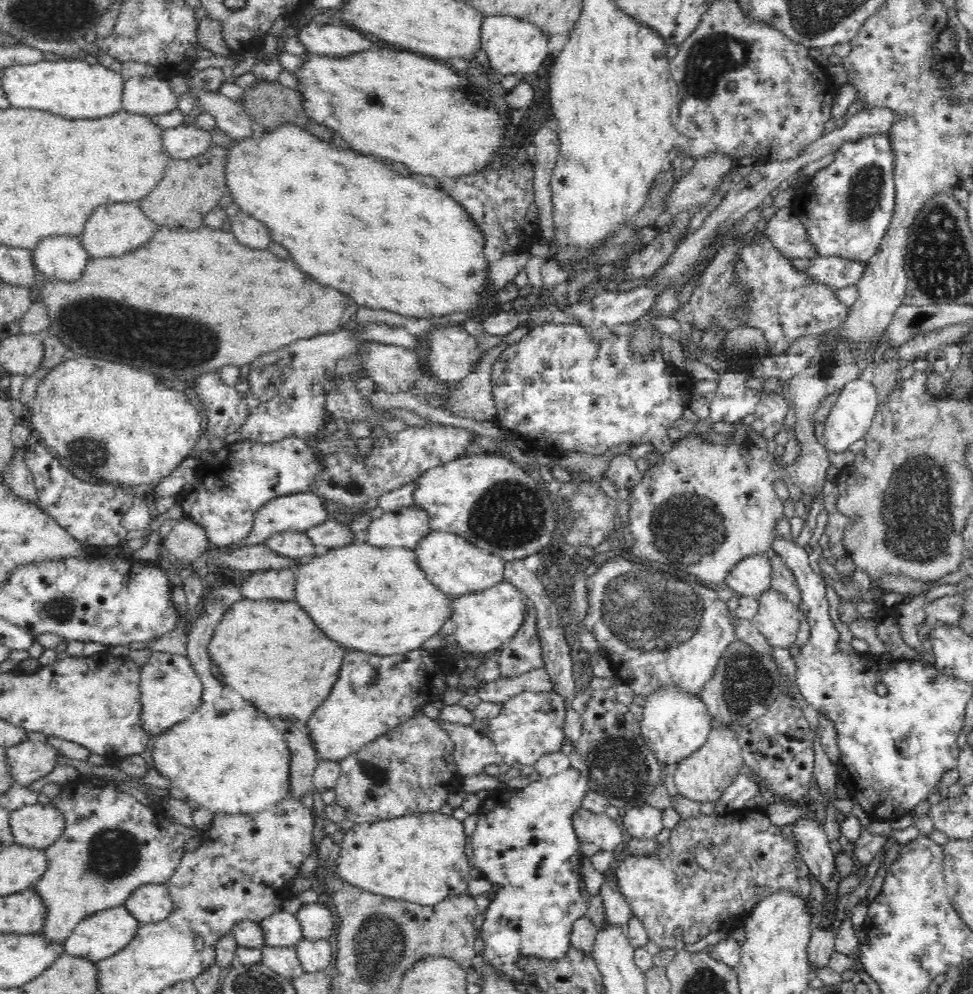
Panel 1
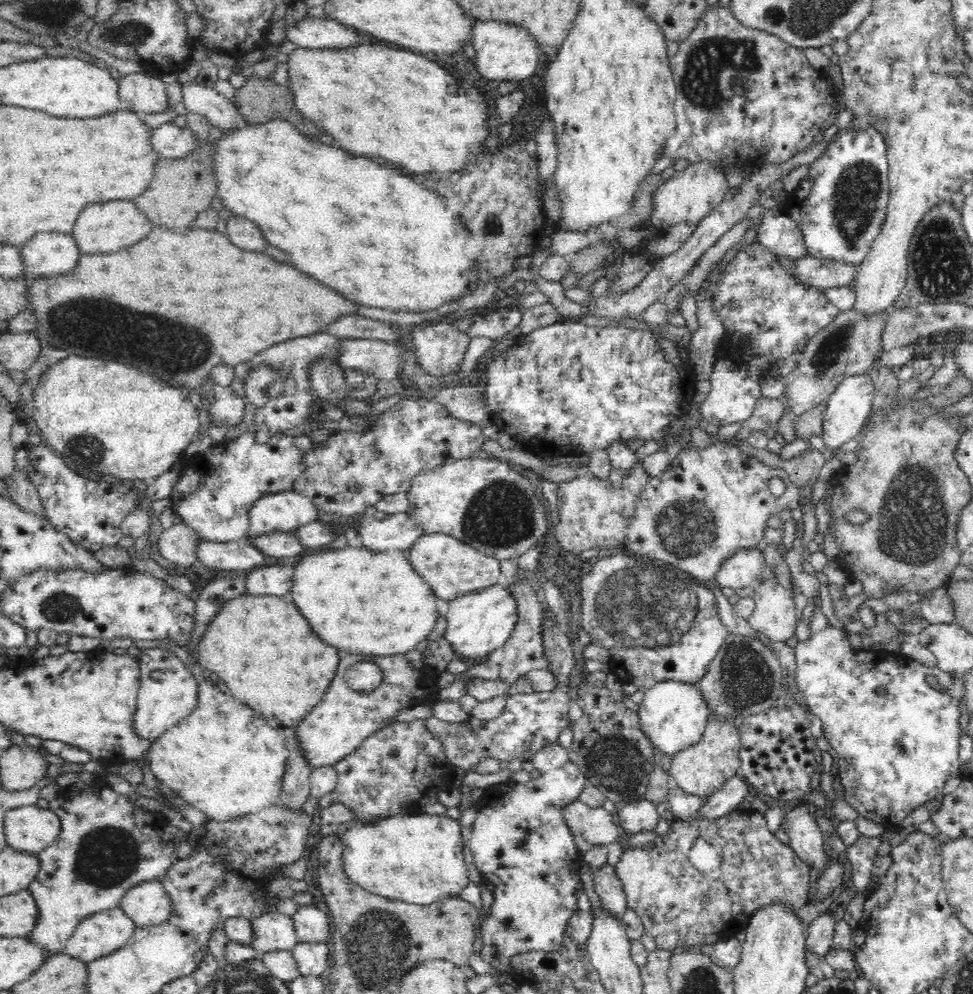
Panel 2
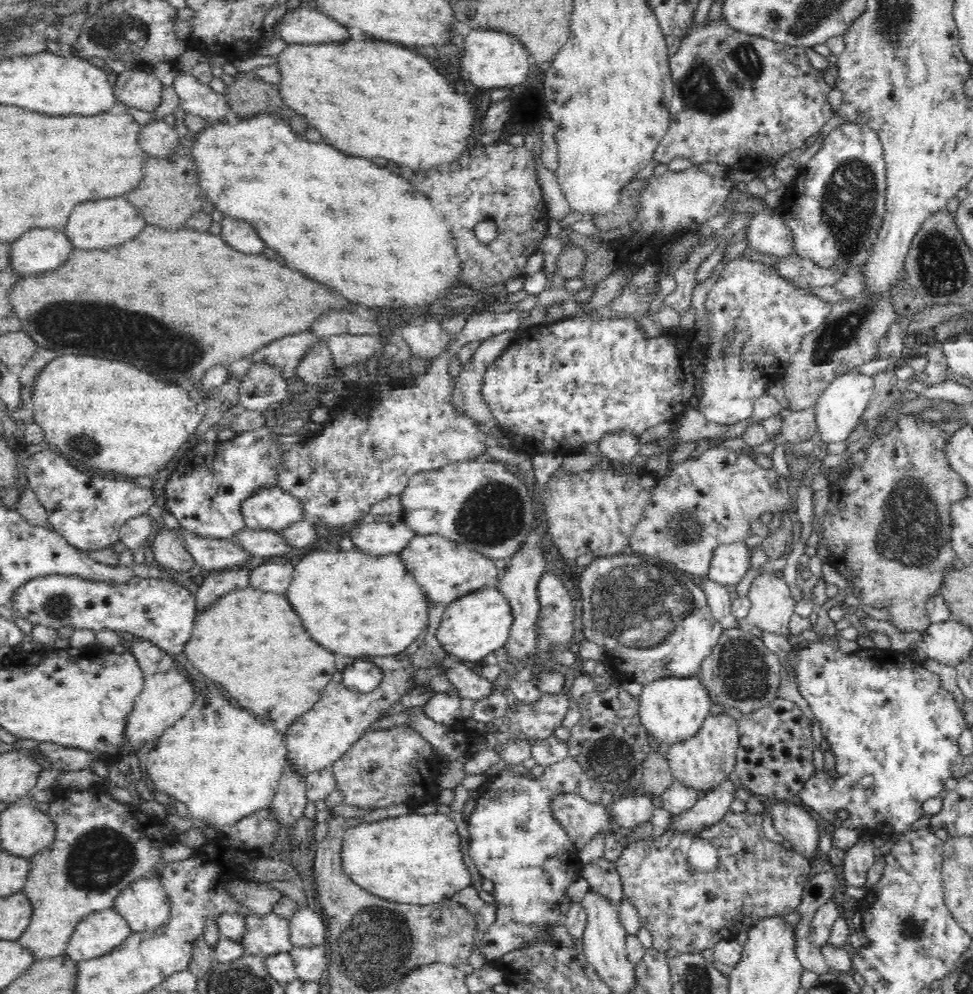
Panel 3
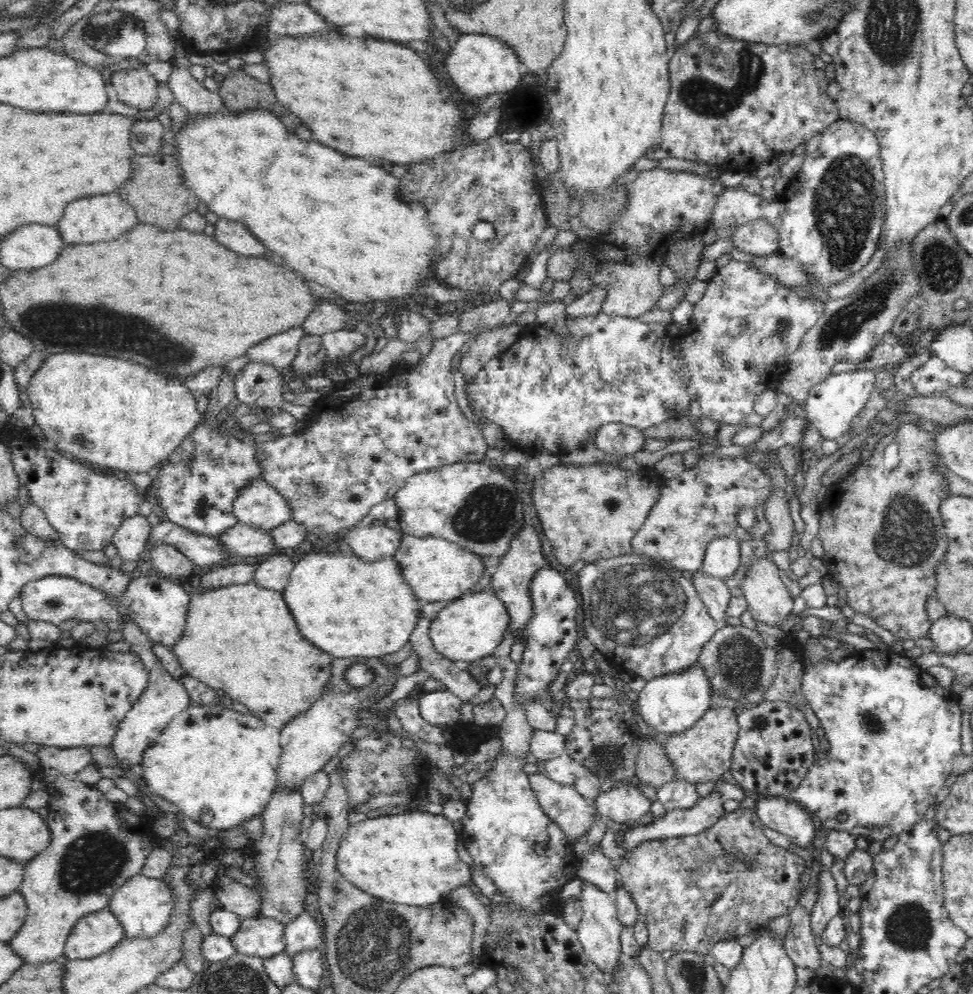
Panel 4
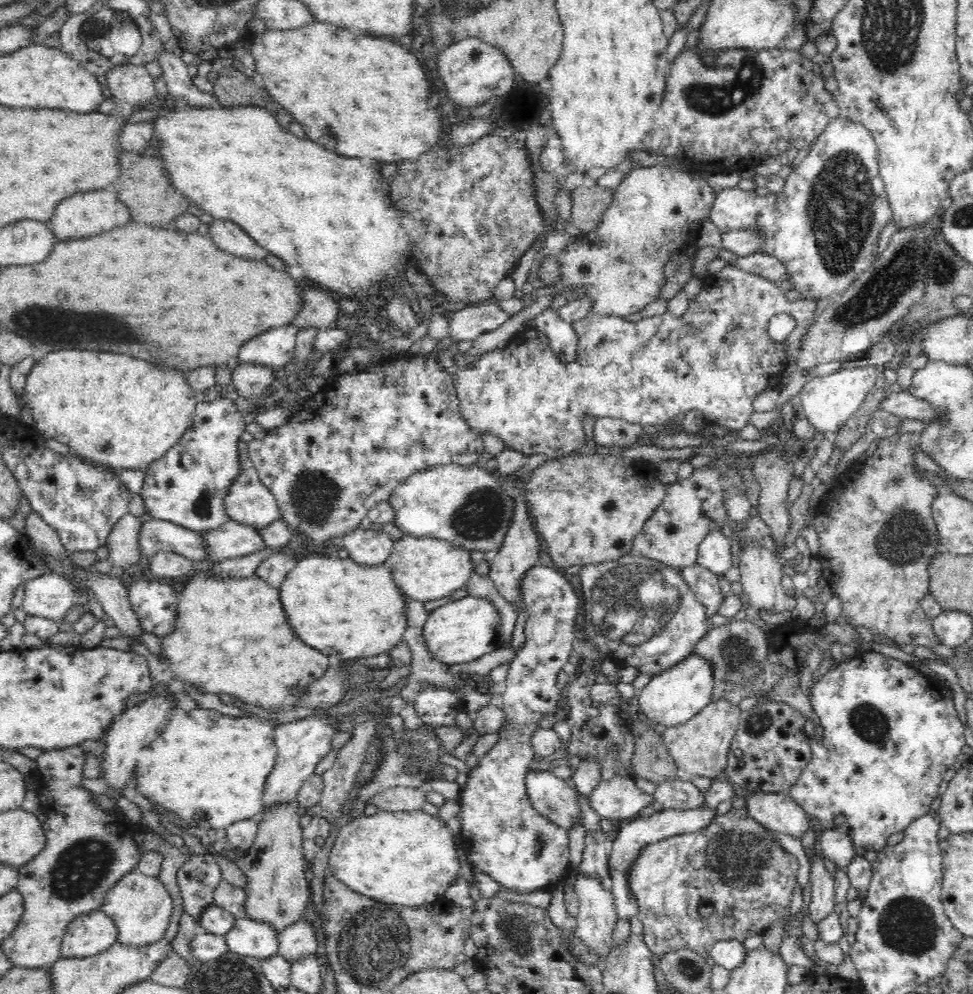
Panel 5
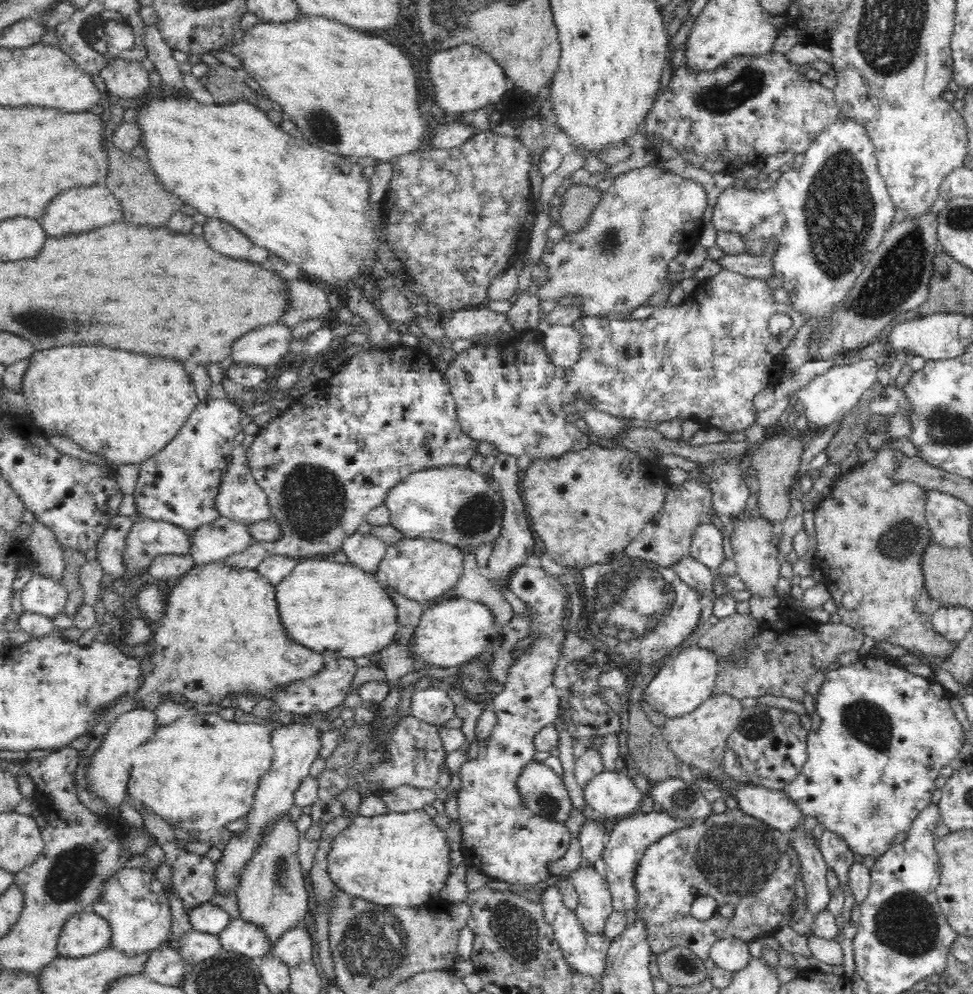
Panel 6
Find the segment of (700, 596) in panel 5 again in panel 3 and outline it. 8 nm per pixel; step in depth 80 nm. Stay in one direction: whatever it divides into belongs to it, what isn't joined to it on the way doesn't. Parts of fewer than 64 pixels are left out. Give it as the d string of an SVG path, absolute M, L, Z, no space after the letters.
M706 579L700 581L700 586L709 596L709 606L713 612L714 618L720 622L726 629L742 629L740 620L732 613L732 600L730 600L729 592L720 584Z

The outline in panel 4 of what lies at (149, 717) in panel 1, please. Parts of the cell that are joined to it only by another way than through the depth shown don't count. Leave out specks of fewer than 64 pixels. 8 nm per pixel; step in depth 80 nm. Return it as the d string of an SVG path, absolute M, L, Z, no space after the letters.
M128 622L128 624L122 624L121 628L124 639L130 644L130 651L137 655L148 673L147 687L143 690L142 696L138 697L129 714L122 719L112 746L114 756L120 762L119 766L126 768L140 764L143 752L158 740L162 730L176 719L178 714L189 708L192 702L186 686L174 678L173 674L168 674L168 670L154 651L153 642L140 632L138 626Z

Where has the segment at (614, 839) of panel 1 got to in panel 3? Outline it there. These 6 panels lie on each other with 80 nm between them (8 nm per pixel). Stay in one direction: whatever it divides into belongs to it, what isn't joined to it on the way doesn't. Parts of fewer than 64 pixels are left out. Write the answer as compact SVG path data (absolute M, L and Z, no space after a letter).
M577 792L554 798L552 809L554 817L566 829L578 850L583 850L596 836L603 836L606 839L613 832L612 820L606 806L592 804Z

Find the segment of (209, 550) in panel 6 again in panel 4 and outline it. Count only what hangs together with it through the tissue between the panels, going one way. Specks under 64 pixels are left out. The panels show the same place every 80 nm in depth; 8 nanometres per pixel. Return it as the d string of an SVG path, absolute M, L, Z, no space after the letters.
M242 522L227 530L218 539L238 556L274 555L282 549L278 547L276 539L270 535L270 531L255 529Z

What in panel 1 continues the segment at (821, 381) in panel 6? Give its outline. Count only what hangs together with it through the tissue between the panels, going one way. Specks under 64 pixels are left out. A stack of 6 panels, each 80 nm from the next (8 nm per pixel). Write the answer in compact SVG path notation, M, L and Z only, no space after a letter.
M861 376L845 384L836 406L832 408L832 411L824 422L825 429L823 431L824 438L822 441L829 452L844 452L854 442L862 440L866 436L866 432L870 430L879 406L878 393L870 377Z

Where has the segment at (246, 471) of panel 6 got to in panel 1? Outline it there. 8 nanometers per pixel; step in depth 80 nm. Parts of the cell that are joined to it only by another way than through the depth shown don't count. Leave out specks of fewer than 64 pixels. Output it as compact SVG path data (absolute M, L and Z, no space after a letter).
M310 493L292 494L282 496L266 502L255 514L254 526L250 536L240 543L240 546L256 546L264 544L272 534L284 533L288 531L302 532L314 526L322 525L331 519L330 512L326 510L325 500L320 495Z

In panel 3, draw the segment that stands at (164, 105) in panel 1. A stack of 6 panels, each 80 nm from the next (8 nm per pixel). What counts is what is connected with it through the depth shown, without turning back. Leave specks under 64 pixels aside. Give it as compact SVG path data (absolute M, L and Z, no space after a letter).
M131 67L130 69L126 69L117 74L113 89L116 92L118 101L130 106L130 108L143 110L146 113L151 114L161 102L162 86L160 80L155 77L152 72Z

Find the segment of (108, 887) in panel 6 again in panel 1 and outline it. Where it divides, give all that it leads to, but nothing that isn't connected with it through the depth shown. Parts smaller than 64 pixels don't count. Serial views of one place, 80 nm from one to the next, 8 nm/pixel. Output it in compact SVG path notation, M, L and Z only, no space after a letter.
M164 883L140 886L125 902L126 908L142 924L168 918L173 904L170 891Z

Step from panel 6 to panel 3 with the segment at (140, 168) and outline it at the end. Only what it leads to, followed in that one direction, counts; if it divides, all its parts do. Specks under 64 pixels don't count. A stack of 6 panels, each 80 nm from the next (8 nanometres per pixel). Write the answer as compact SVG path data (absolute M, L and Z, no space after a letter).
M189 152L172 157L151 156L144 170L146 178L140 182L138 190L132 190L125 198L138 207L148 224L162 226L164 230L180 230L189 222L190 216L200 212L208 201L200 186L200 170L197 160Z

